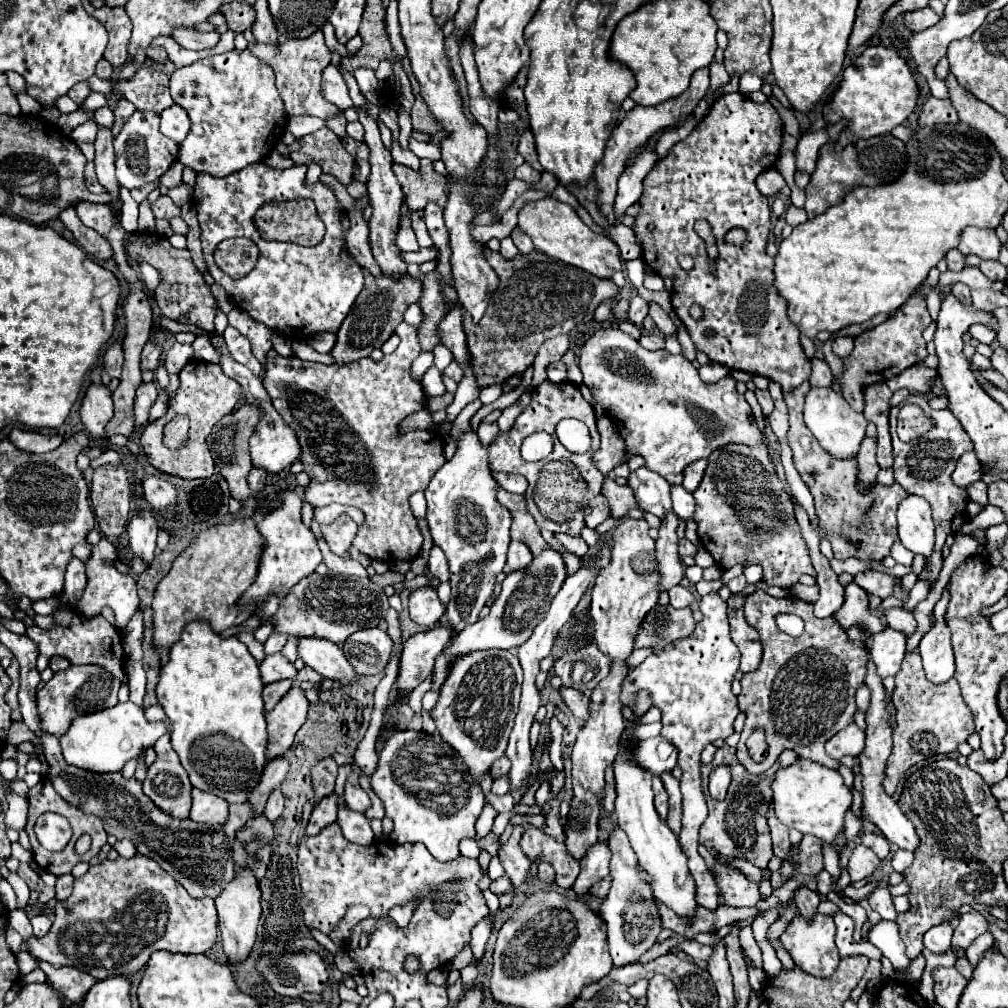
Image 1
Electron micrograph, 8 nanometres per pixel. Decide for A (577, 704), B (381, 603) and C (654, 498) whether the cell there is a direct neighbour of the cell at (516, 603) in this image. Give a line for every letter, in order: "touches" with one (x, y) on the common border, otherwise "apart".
A: apart
B: apart
C: apart

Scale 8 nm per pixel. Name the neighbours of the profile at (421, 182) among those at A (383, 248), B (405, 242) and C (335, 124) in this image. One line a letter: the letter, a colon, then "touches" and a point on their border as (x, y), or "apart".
A: touches (398, 182)
B: touches (407, 206)
C: apart

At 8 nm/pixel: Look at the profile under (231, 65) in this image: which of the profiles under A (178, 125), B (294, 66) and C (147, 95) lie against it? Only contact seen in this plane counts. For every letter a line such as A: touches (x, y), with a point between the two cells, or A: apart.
A: touches (188, 118)
B: touches (274, 80)
C: touches (169, 91)

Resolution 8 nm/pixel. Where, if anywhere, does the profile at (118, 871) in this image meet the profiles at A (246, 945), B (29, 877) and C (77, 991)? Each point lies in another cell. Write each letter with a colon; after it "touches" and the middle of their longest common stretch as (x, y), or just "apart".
A: touches (217, 915)
B: apart
C: touches (71, 966)

